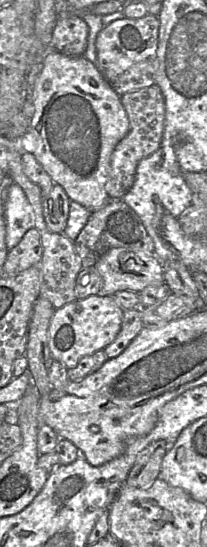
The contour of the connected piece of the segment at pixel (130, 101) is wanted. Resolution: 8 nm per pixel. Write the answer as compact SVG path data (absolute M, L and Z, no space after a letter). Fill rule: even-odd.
M156 84L120 96L126 110L130 129L118 143L111 156L110 176L105 189L110 199L122 199L134 184L137 165L141 160L156 152L162 141L166 106L160 87Z

